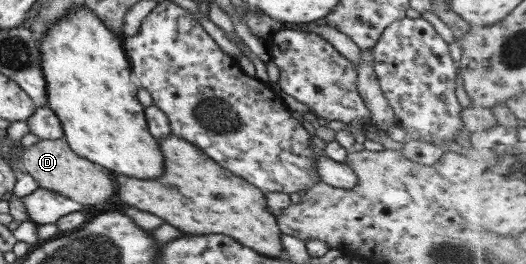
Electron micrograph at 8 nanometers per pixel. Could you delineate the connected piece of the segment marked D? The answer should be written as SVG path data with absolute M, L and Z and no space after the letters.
M63 138L43 139L25 147L20 161L24 171L37 182L39 188L54 191L81 205L97 205L113 195L113 181L109 179L109 175L71 151Z

